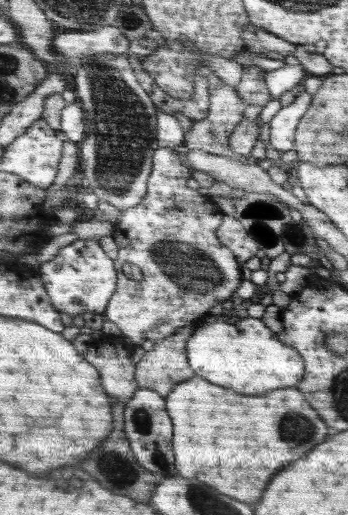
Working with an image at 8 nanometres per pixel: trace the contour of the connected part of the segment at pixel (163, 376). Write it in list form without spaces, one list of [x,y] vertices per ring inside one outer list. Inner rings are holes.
[[[207,316],[203,323],[198,322],[190,326],[184,326],[184,328],[181,328],[178,332],[175,332],[175,334],[169,336],[169,338],[161,340],[161,342],[156,342],[154,348],[148,351],[140,362],[135,364],[135,379],[139,388],[154,389],[156,392],[162,392],[161,396],[166,396],[166,394],[172,392],[172,388],[174,388],[176,384],[180,384],[180,382],[192,378],[194,372],[192,372],[192,368],[188,366],[189,358],[186,358],[186,344],[188,344],[188,340],[192,334],[194,334],[196,328],[208,325],[215,320],[216,318],[214,316]]]

